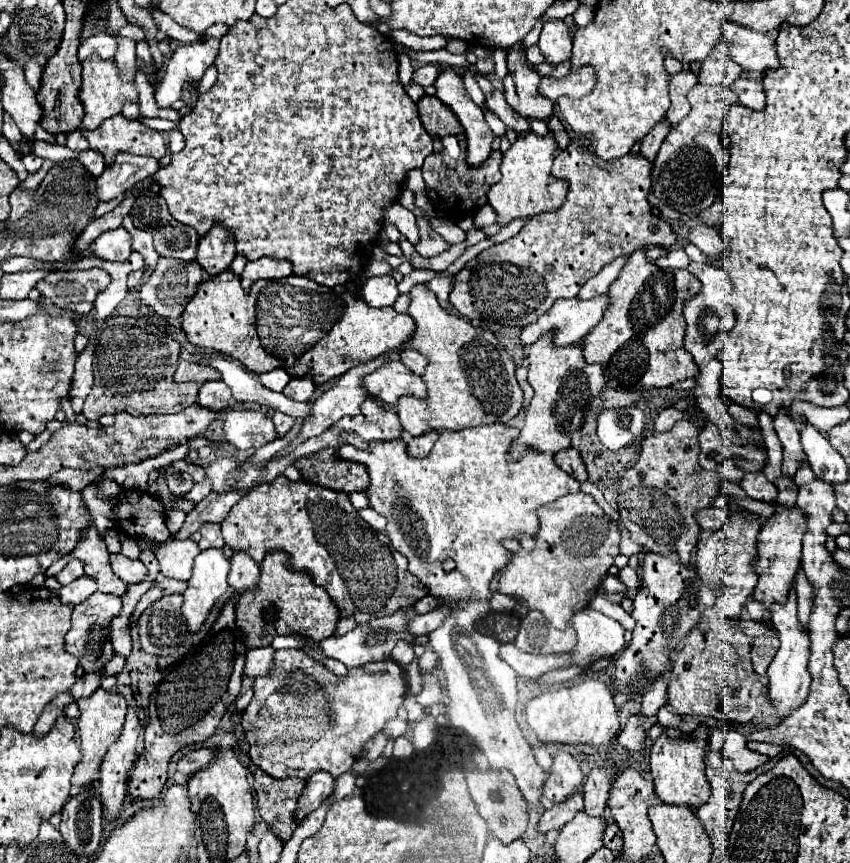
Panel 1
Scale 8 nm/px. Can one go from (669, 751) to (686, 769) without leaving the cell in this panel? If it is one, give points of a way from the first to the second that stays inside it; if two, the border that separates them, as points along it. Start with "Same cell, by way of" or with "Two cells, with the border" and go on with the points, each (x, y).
Same cell, by way of (669, 761), (681, 769)

